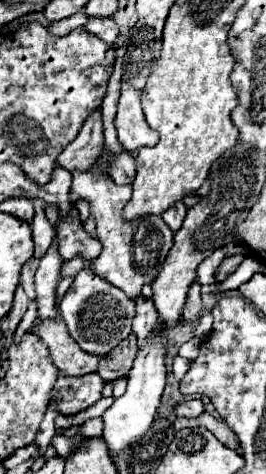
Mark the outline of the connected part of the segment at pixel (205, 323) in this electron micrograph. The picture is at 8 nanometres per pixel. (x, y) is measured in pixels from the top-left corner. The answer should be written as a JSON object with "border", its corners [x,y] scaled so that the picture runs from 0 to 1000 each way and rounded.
{"border":[[[771,658],[756,671],[748,671],[748,679],[741,679],[741,688],[726,692],[726,709],[741,709],[741,713],[763,713],[786,696],[793,696],[793,684],[801,684],[801,667],[786,662],[786,658]]]}

